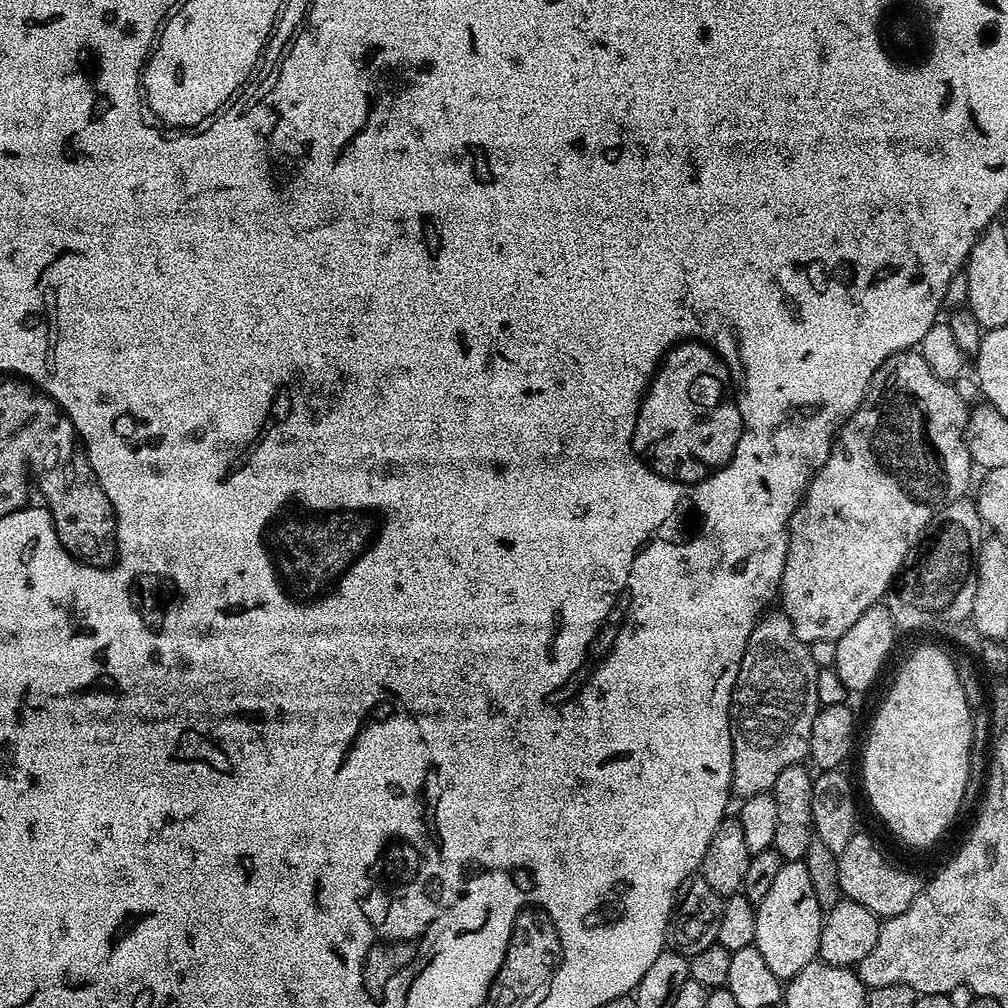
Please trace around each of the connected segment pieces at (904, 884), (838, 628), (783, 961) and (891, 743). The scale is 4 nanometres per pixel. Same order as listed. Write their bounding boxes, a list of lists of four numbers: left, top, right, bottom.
[[837,830,922,918],[778,351,974,645],[754,860,824,982],[864,648,972,848]]

